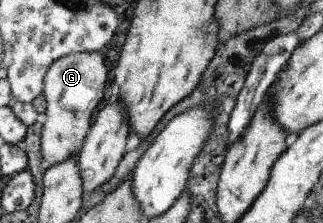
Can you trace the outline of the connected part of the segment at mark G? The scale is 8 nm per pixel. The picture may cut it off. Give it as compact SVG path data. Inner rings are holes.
M85 51L79 53L67 54L66 56L55 59L45 70L43 76L42 94L45 98L46 108L44 111L45 121L41 127L40 135L40 165L46 170L55 163L61 163L63 159L69 159L73 153L80 150L83 139L87 135L87 130L91 125L91 113L99 105L103 96L103 87L105 87L105 77L108 69L105 68L104 58L99 51Z

